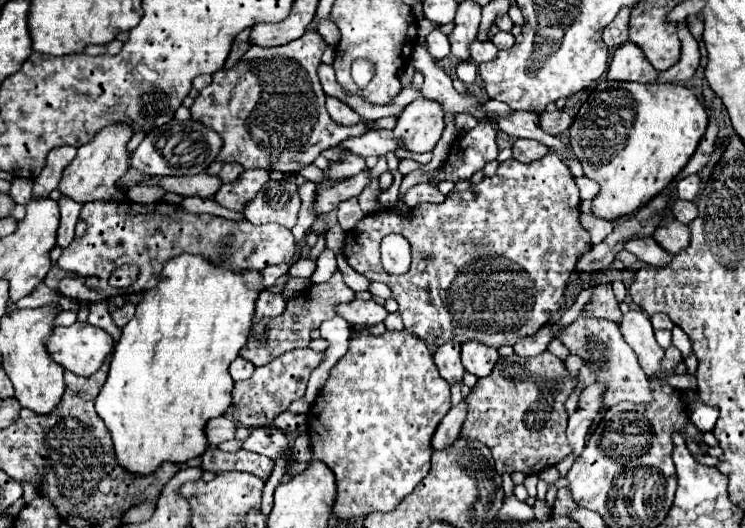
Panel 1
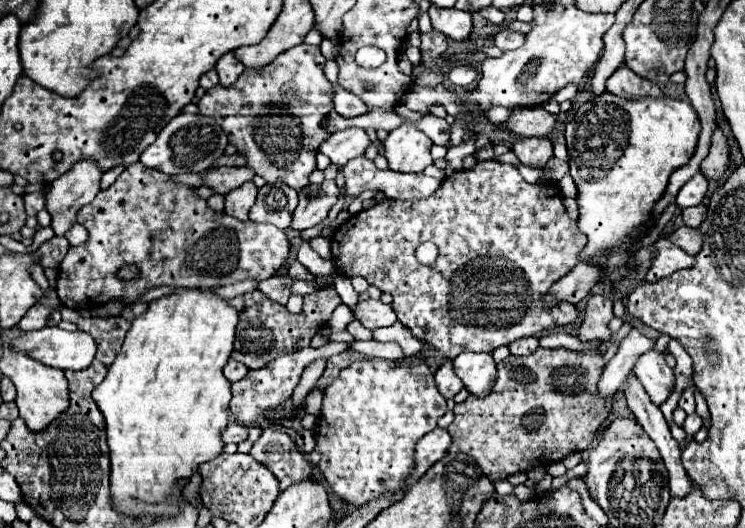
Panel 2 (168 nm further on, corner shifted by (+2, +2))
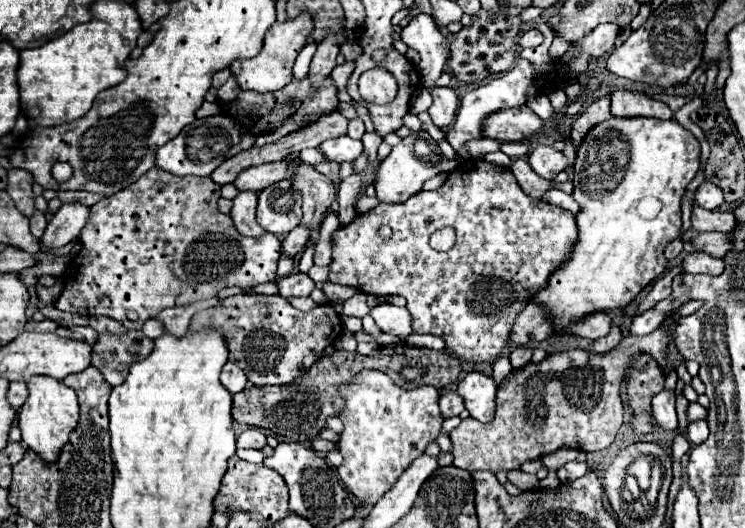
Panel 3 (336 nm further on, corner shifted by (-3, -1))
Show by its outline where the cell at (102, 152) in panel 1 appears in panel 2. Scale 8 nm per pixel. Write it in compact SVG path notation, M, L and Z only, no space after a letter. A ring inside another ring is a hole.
M80 159L48 185L46 209L52 215L56 235L64 235L76 223L78 209L98 195L102 175L102 169L92 159Z

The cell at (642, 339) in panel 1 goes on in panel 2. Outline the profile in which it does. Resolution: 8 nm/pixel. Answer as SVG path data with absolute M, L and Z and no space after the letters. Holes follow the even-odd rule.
M650 349L642 353L634 365L634 375L640 379L640 383L656 405L662 405L674 391L676 375L674 369L668 367L662 351Z

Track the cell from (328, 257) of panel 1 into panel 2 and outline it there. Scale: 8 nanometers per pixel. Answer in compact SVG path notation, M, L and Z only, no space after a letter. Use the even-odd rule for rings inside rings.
M314 237L314 239L310 241L310 247L312 247L320 257L324 257L324 259L330 259L330 257L332 257L330 239L326 239L326 237Z

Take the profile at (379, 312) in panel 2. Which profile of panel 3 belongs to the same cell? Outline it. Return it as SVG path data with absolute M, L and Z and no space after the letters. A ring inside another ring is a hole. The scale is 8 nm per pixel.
M379 304L371 310L371 316L385 334L399 338L407 338L413 334L411 314L407 308L399 308L393 304Z

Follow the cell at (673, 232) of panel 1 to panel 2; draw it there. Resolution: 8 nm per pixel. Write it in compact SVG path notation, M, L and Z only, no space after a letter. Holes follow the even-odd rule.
M686 225L674 229L672 233L664 235L666 239L670 239L674 245L678 245L680 249L684 249L688 255L696 255L702 247L702 237L698 233L698 229L690 229Z

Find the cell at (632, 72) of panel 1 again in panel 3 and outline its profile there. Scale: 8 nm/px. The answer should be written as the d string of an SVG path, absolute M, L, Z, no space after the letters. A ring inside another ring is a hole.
M615 90L611 92L611 114L619 118L659 118L673 120L673 112L667 104L655 102L639 92Z

